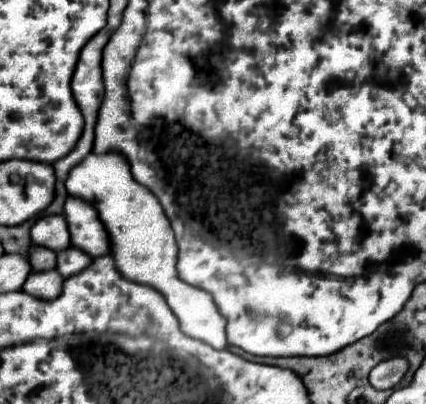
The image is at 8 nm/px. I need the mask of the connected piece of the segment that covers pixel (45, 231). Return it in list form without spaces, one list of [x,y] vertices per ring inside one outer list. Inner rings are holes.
[[[61,214],[57,216],[43,216],[31,228],[31,240],[37,246],[49,248],[53,252],[61,252],[71,246],[71,236],[67,222]]]

